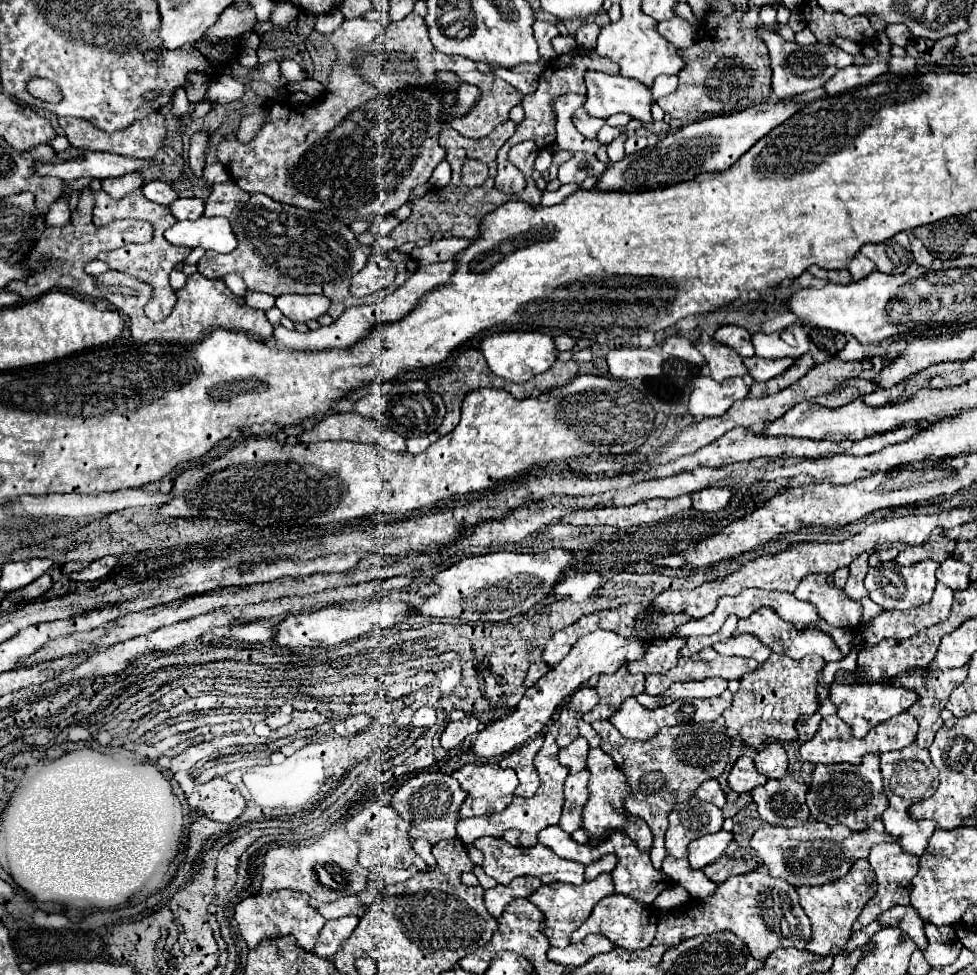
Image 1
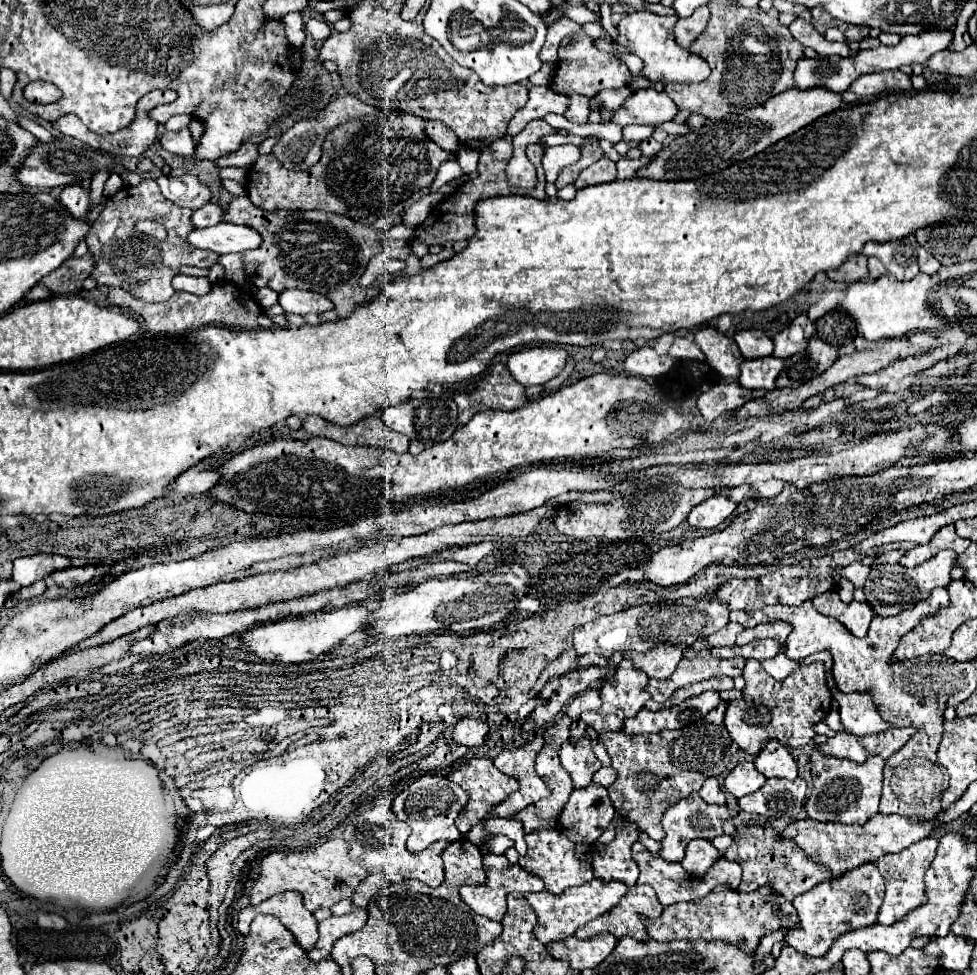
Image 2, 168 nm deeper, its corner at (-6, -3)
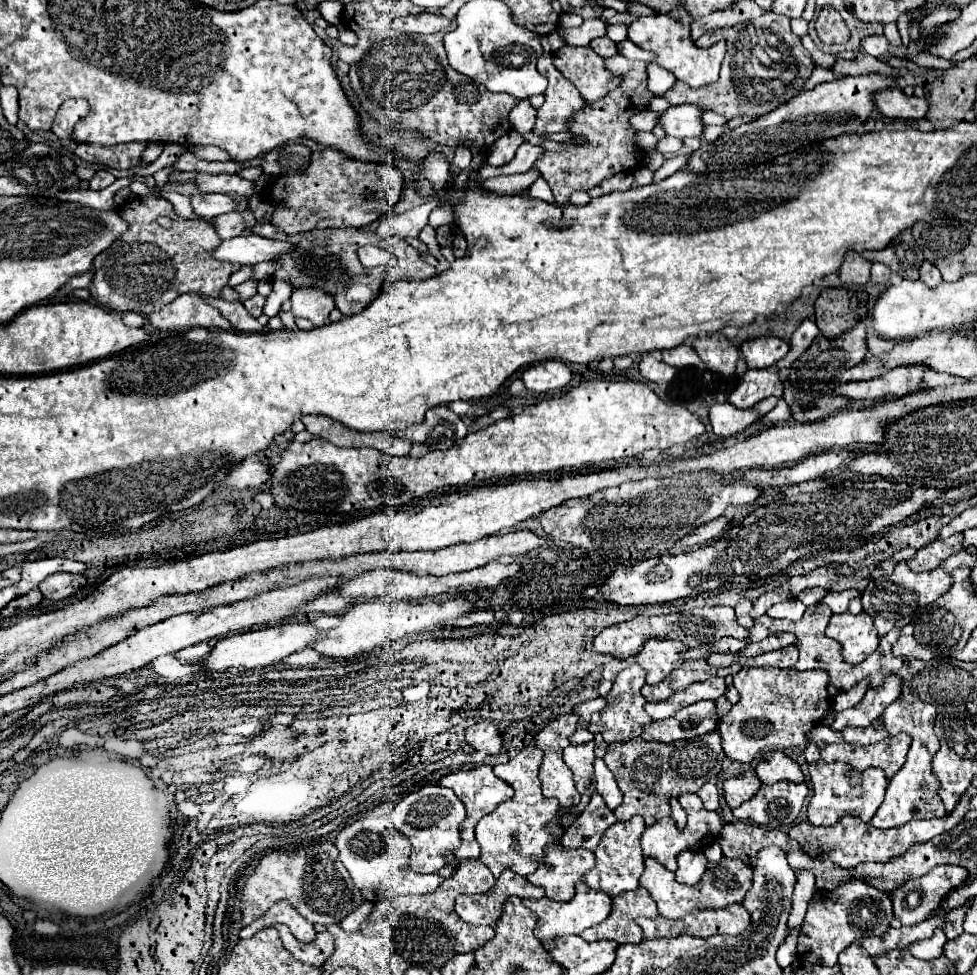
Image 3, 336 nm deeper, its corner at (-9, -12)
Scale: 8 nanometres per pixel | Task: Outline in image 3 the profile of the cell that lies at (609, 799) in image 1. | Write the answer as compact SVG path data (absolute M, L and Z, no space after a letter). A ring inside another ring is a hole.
M604 759L594 761L594 775L596 775L596 789L604 797L608 808L614 810L620 806L623 801L623 795L616 785L616 779L612 771L604 765Z

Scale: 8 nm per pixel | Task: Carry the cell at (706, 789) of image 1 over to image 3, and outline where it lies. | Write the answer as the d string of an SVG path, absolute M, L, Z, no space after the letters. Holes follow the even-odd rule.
M704 783L704 785L696 791L696 795L702 799L702 803L704 803L704 807L706 807L708 811L716 811L716 809L718 809L718 799L720 799L720 795L718 795L718 787L716 787L714 783Z

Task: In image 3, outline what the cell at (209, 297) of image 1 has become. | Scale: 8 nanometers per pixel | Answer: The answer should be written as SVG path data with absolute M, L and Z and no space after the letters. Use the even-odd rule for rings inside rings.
M196 293L178 295L162 311L150 315L150 323L162 331L182 331L192 327L230 329L230 323L220 315L220 311L210 307Z

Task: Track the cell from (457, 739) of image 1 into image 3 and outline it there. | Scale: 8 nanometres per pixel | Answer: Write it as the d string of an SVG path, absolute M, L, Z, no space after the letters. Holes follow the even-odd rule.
M480 721L466 729L466 743L476 751L486 751L490 755L498 755L502 749L502 735L490 721Z

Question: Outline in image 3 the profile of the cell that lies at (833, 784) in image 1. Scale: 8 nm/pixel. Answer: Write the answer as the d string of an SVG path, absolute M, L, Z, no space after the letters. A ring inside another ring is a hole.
M810 739L810 745L806 745L804 751L806 759L814 759L814 795L808 803L808 819L814 825L834 825L842 813L850 813L860 817L864 823L868 823L878 807L884 801L884 791L888 787L888 779L884 777L882 769L870 767L866 771L856 771L846 763L826 763L820 757L818 745L814 739Z

